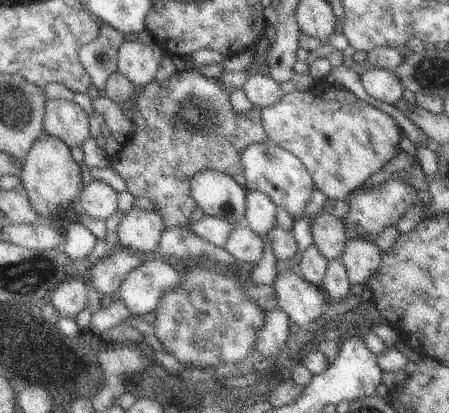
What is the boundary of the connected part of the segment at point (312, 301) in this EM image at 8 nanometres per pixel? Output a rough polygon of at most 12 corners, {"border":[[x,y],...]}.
{"border":[[296,269],[278,272],[278,306],[294,325],[324,312],[323,291]]}

